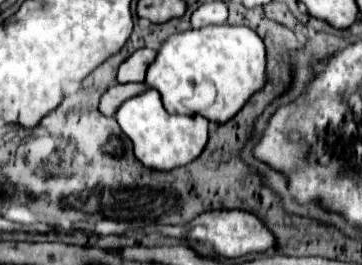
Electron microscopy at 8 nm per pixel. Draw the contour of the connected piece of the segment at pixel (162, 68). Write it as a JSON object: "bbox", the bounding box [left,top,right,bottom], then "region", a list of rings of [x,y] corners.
{"bbox":[145,26,265,122],"region":[[[205,26],[171,34],[147,68],[145,82],[155,88],[169,114],[201,114],[209,122],[231,120],[249,96],[265,84],[263,40],[245,26]]]}

